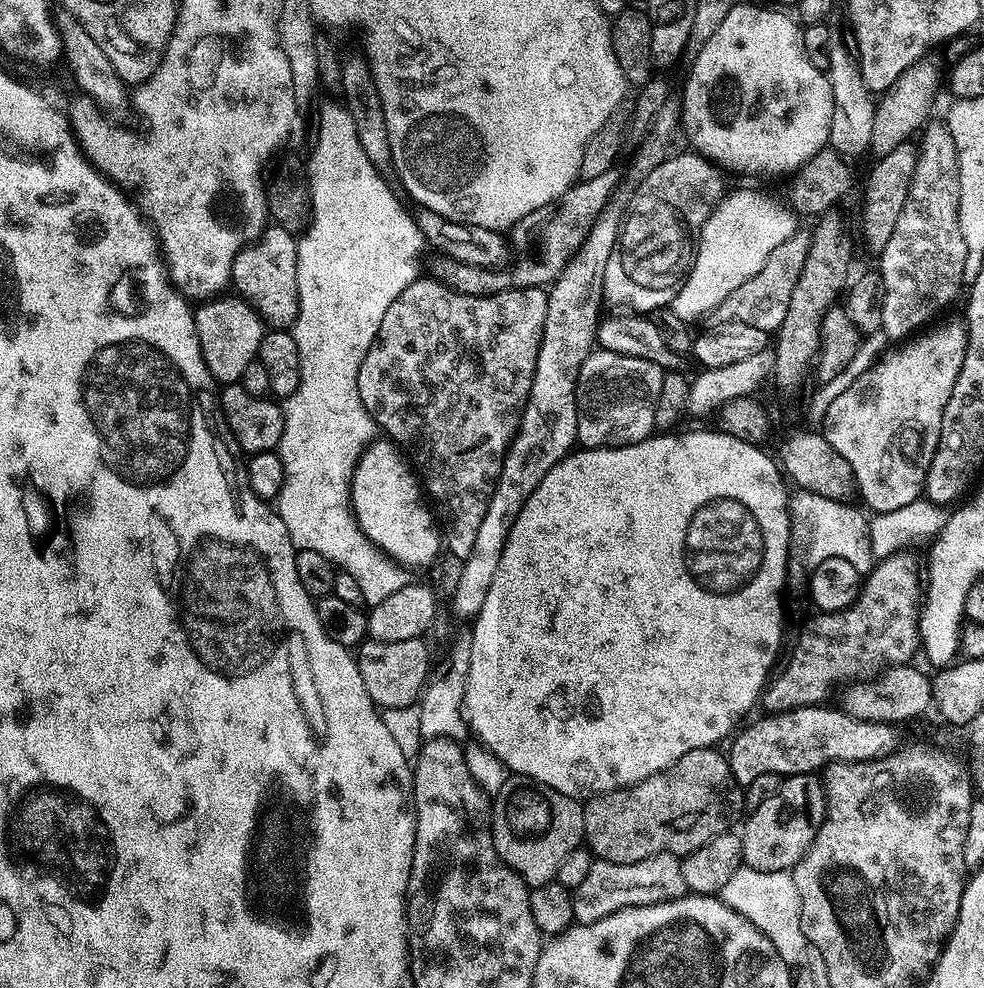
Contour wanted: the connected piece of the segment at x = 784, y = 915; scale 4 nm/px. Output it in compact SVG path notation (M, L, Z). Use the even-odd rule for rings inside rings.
M741 867L734 870L734 878L722 886L718 894L726 906L733 908L742 918L746 918L757 930L771 942L774 950L782 957L785 964L794 966L802 958L806 943L800 917L798 886L794 886L791 871L763 872L753 868Z

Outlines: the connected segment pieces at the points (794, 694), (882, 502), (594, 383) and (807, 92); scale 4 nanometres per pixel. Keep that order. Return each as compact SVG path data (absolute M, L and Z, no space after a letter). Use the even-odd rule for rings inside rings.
M908 550L898 551L892 556L881 559L879 563L873 567L872 571L863 577L858 598L849 608L841 612L820 612L819 614L815 614L816 616L810 617L809 620L801 626L800 633L797 634L796 641L792 644L792 653L788 656L788 665L786 665L784 669L781 667L779 671L769 679L762 693L762 708L764 704L763 711L765 713L788 712L792 708L806 708L811 704L823 705L825 701L827 701L824 699L826 699L839 684L845 683L844 685L847 685L849 682L871 681L873 678L879 677L881 673L893 666L907 665L909 661L911 661L908 659L910 659L915 652L917 655L918 641L920 638L920 606L922 603L922 564L921 561L919 564L910 553L912 552Z
M959 319L948 320L933 323L931 326L925 327L923 330L916 332L909 339L897 343L895 346L889 347L883 356L879 356L877 360L870 366L861 377L858 377L852 386L847 387L838 398L834 399L826 410L822 419L822 434L826 438L826 442L830 442L830 446L842 454L842 458L850 466L854 477L854 488L864 499L863 507L869 513L886 512L890 510L901 509L910 502L914 502L922 496L924 487L924 479L928 473L930 466L930 458L934 456L934 450L938 444L938 434L942 428L942 410L946 410L946 402L950 402L950 390L954 390L954 382L958 382L958 370L962 370L962 358L965 357L966 342L968 341L968 330L964 327Z
M593 350L586 362L582 362L582 370L576 383L577 441L584 448L621 448L648 439L657 431L656 411L664 385L664 374L665 369L654 362L646 362L646 358L630 358L626 354Z
M736 2L718 30L691 61L692 70L682 91L683 135L688 135L699 155L729 173L749 172L752 176L788 178L807 160L829 147L835 108L832 84L827 75L806 58L804 33L801 25L793 20L772 8Z

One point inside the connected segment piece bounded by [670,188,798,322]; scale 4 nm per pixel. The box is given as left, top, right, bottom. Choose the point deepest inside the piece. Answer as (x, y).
(746, 226)

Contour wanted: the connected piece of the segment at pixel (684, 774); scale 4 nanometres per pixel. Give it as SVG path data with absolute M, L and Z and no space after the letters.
M715 747L690 750L690 754L682 754L678 762L642 782L619 788L617 792L607 792L605 796L591 797L584 804L584 840L588 851L596 860L609 860L615 864L642 862L663 852L683 858L729 831L728 815L732 812L734 781L727 755L716 751L720 750Z

